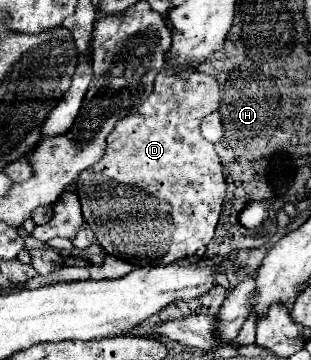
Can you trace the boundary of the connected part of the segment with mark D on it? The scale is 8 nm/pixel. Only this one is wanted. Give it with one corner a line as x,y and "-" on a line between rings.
164,70
156,76
156,82
154,82
154,90
152,94
144,100
144,104
140,104
137,108
133,108
132,112
128,116
120,119
118,124
114,126
114,130
110,132
108,136
108,148
104,152
104,158
100,162
96,162
96,166
84,170
80,176
78,176
78,198
80,198
80,204
82,204
82,214
84,214
84,220
88,224
88,228
96,234
96,240
98,244
102,246
102,250
110,256
116,256
124,262
130,262
134,266
168,266
168,264
174,264
182,258
188,258
188,256
194,256
198,248
206,246
212,236
214,236
214,230
216,230
216,224
218,224
218,216
220,216
220,210
222,210
222,200
224,200
224,194
226,194
226,182
224,182
224,176
222,176
222,164
220,164
220,158
214,150
214,144
204,140
204,136
200,134
200,124
202,124
202,118
210,112
214,112
220,104
220,86
216,84
216,80
200,70
192,72
188,80
178,80
174,76
168,76

